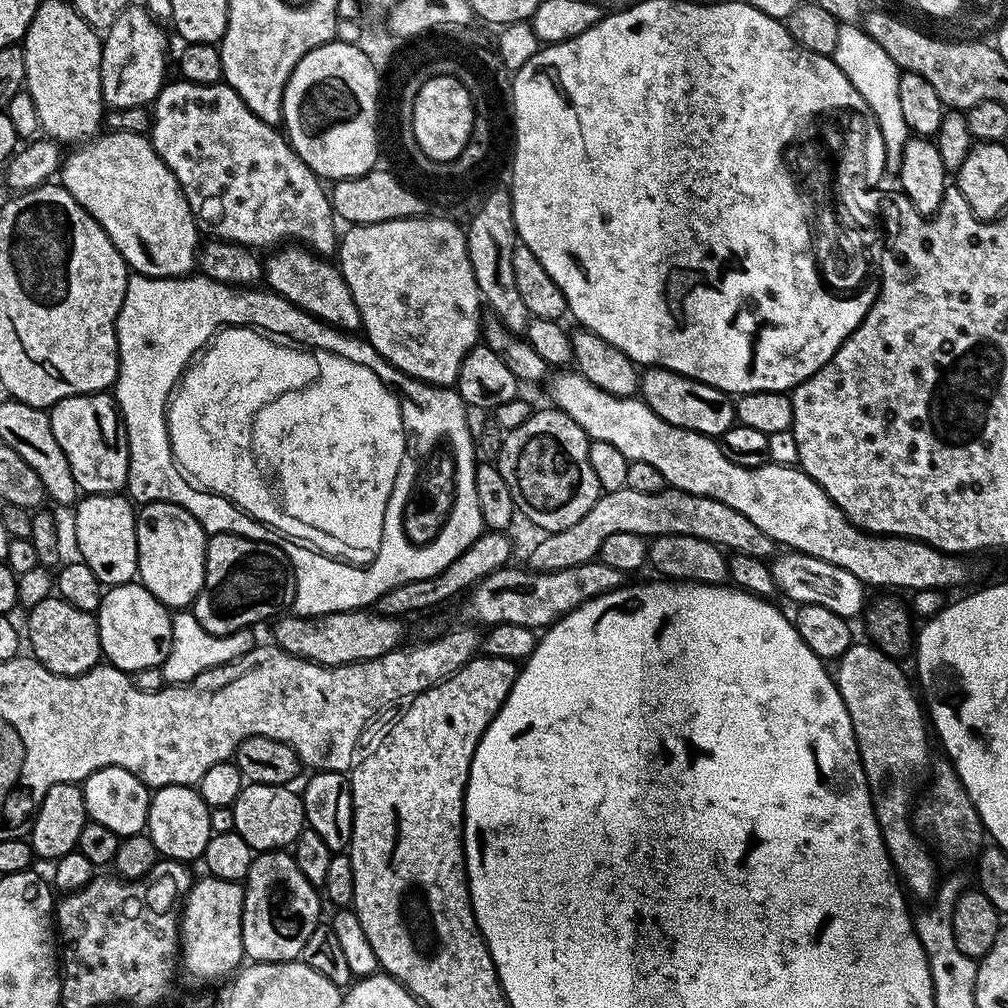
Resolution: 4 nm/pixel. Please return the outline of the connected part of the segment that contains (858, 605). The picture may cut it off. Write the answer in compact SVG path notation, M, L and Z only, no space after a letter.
M784 550L771 561L770 567L779 595L789 596L790 599L796 600L797 605L826 606L826 610L834 610L834 614L842 614L845 618L853 618L852 616L858 615L859 612L861 615L865 611L865 584L854 578L850 570L842 570L842 566L822 562L822 558L814 558L810 554Z

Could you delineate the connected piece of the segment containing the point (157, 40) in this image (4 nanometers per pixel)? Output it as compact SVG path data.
M130 6L106 30L102 43L102 94L109 109L151 105L166 83L168 36L144 8Z

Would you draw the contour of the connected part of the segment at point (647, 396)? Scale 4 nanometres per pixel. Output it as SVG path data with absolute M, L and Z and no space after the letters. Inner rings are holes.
M649 367L641 375L638 392L644 403L650 406L650 410L658 414L658 418L691 432L719 438L724 431L737 423L736 405L729 393L665 368Z

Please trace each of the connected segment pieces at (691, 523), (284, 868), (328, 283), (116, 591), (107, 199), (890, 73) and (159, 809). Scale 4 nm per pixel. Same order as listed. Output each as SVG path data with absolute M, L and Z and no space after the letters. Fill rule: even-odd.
M671 486L658 494L642 494L638 490L623 488L599 496L594 506L590 506L590 510L582 514L574 526L547 533L533 543L526 556L527 567L534 572L553 572L570 570L570 566L582 566L599 557L602 542L606 542L610 534L638 534L645 538L690 534L690 538L706 538L706 542L714 542L729 553L750 554L759 560L768 560L778 548L766 530L758 530L758 526L754 526L746 514L738 514L738 510L734 510L734 506L726 506L726 502L690 494Z
M277 850L253 855L248 879L243 881L243 886L242 946L245 957L249 961L262 964L284 964L287 960L300 960L302 946L306 946L306 938L310 938L317 924L321 923L322 896L317 885L311 884L306 874L298 870L298 862L293 858L291 851Z
M280 246L269 256L272 257L264 260L264 280L271 291L332 328L349 334L360 328L358 306L354 306L350 286L346 286L344 276L331 259L317 256L303 246Z
M133 582L109 587L94 615L100 635L100 650L107 663L129 674L164 665L172 645L173 613L143 584Z
M109 131L101 140L92 140L65 155L58 173L59 183L106 230L110 242L122 254L133 273L141 276L186 276L198 264L198 225L180 189L178 178L158 158L147 135Z
M846 24L841 27L838 34L838 46L832 51L831 57L835 60L838 70L850 78L850 86L858 90L864 99L864 108L872 111L876 119L875 131L882 134L882 142L886 146L885 169L892 174L899 173L902 150L910 139L910 133L906 126L906 118L902 118L902 102L898 99L898 82L900 81L901 68L874 42L863 27L856 24Z
M166 786L155 789L148 801L148 826L146 835L154 842L157 853L169 860L181 862L199 861L206 850L206 842L214 835L210 826L208 803L200 797L195 787Z

